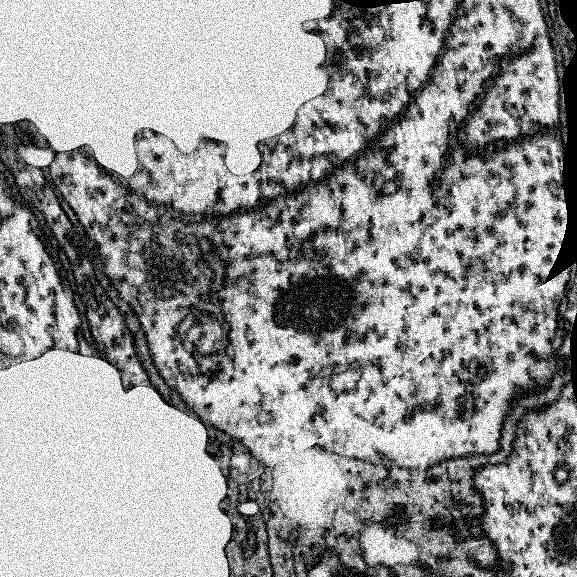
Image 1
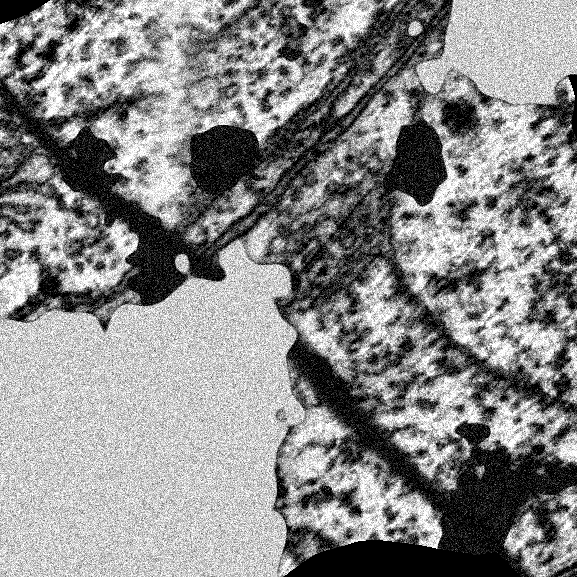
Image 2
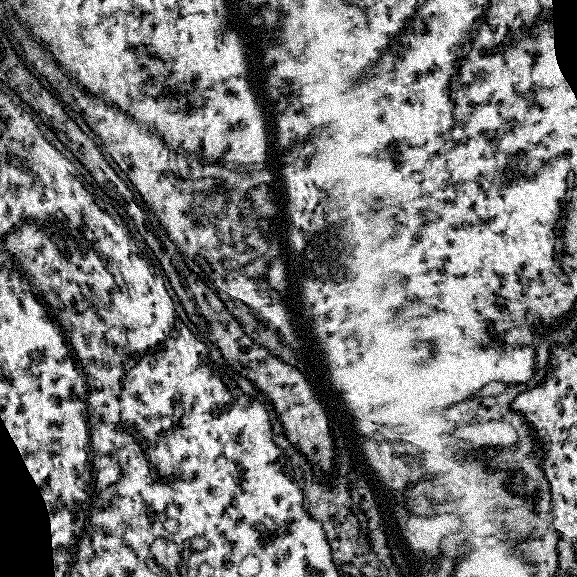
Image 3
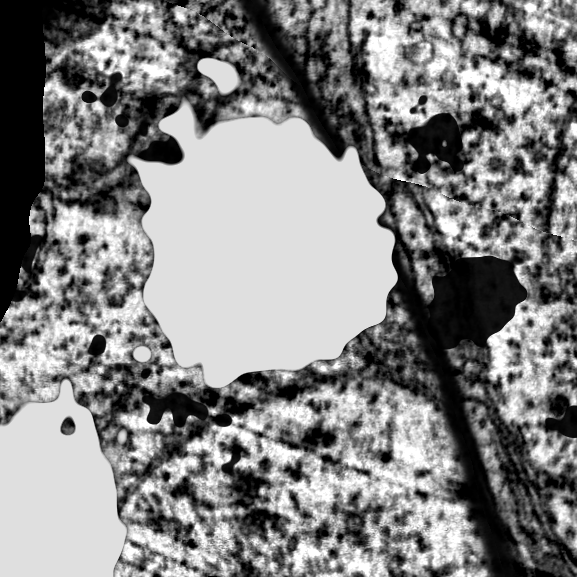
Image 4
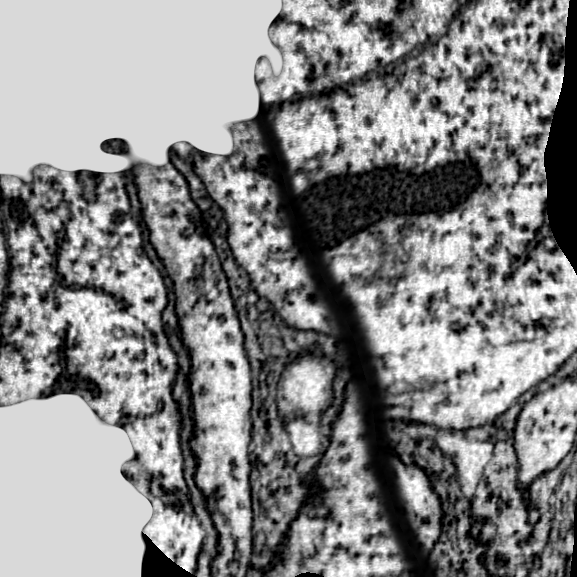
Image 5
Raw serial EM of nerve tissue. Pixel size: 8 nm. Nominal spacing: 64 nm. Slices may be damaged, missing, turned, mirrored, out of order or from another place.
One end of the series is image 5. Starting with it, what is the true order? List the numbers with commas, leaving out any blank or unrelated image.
5, 3, 1, 2, 4

